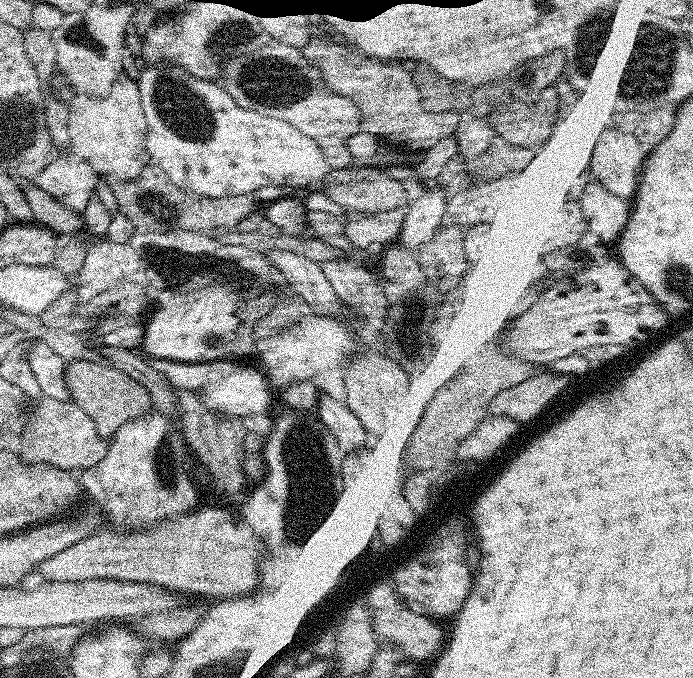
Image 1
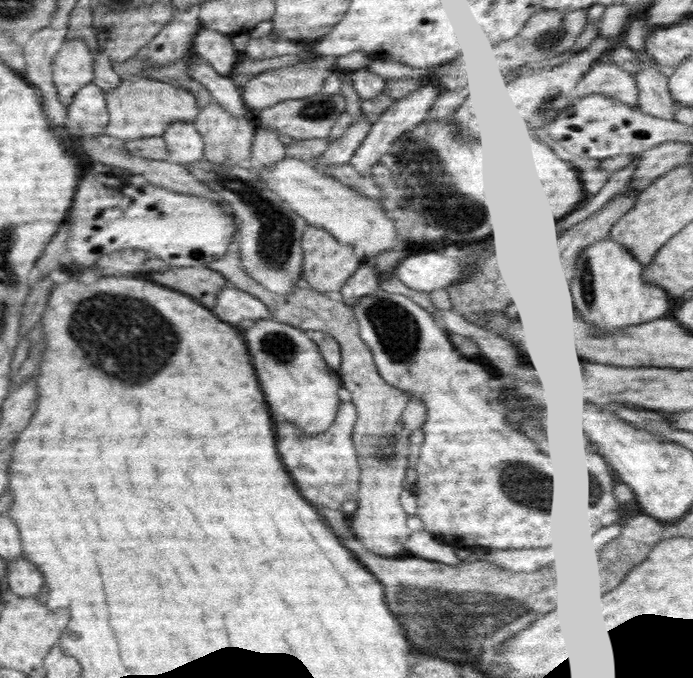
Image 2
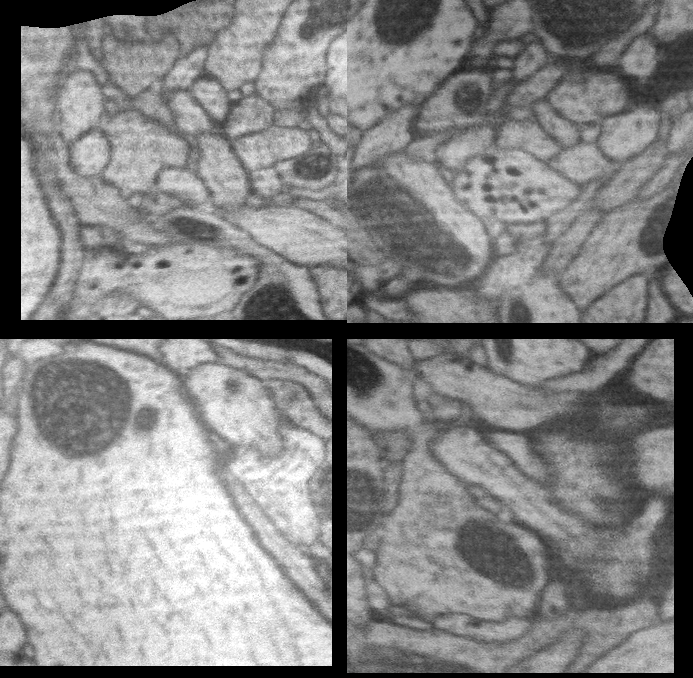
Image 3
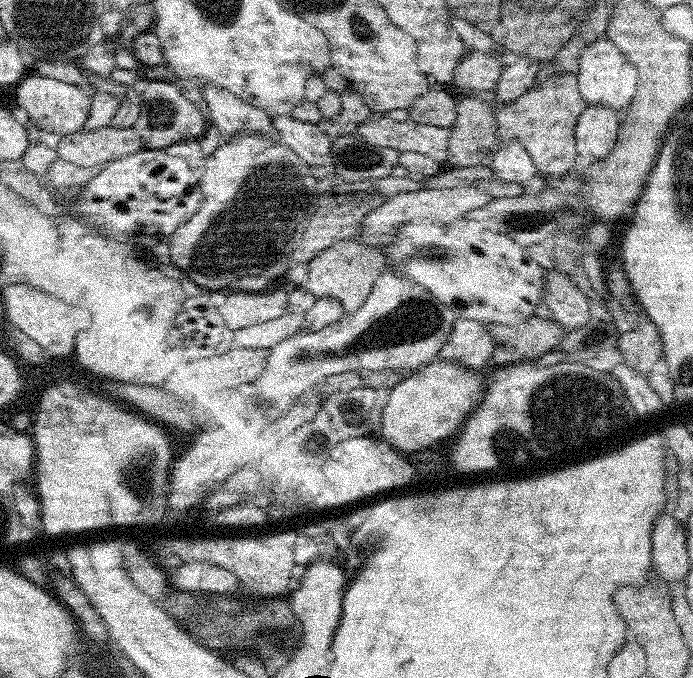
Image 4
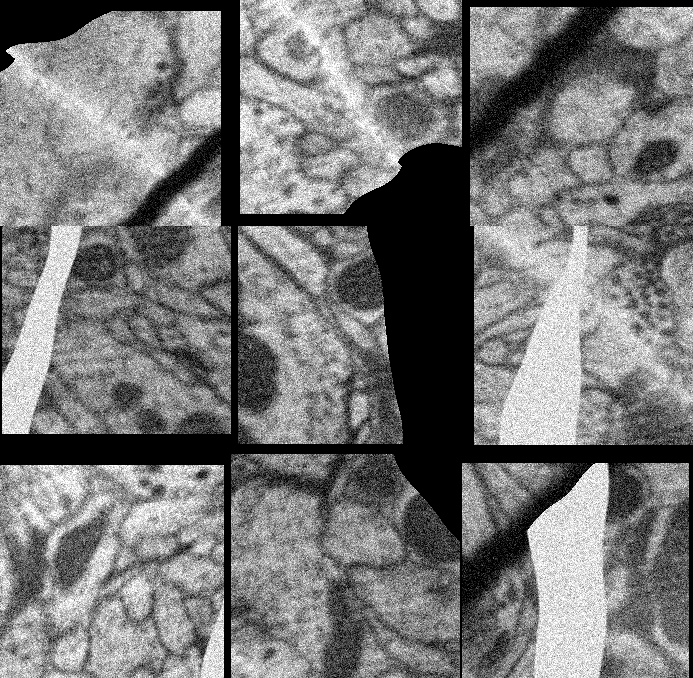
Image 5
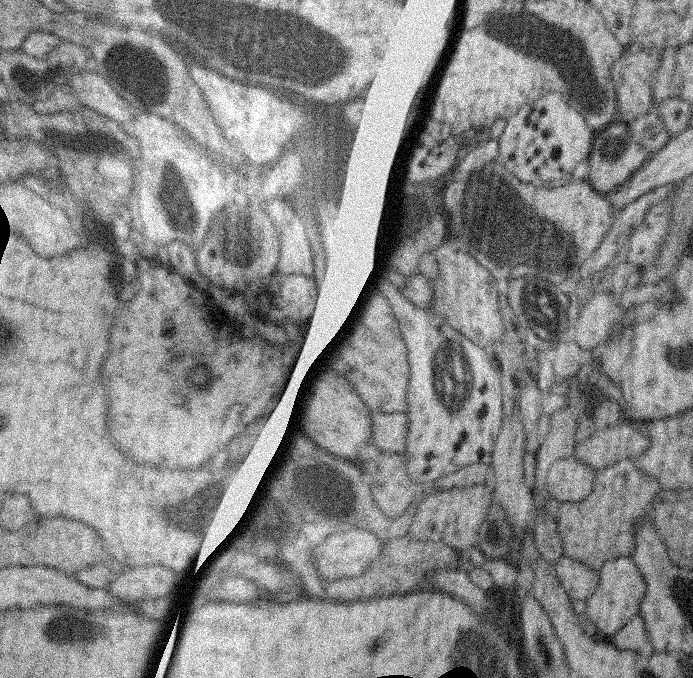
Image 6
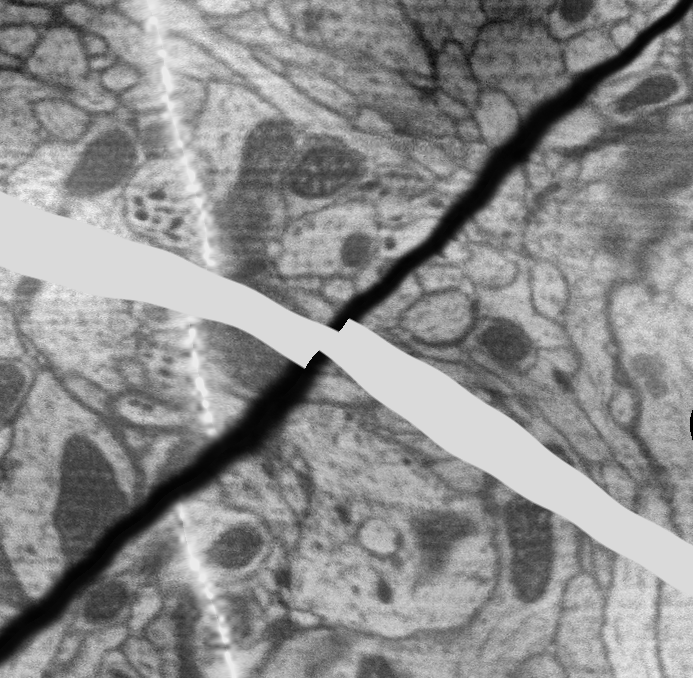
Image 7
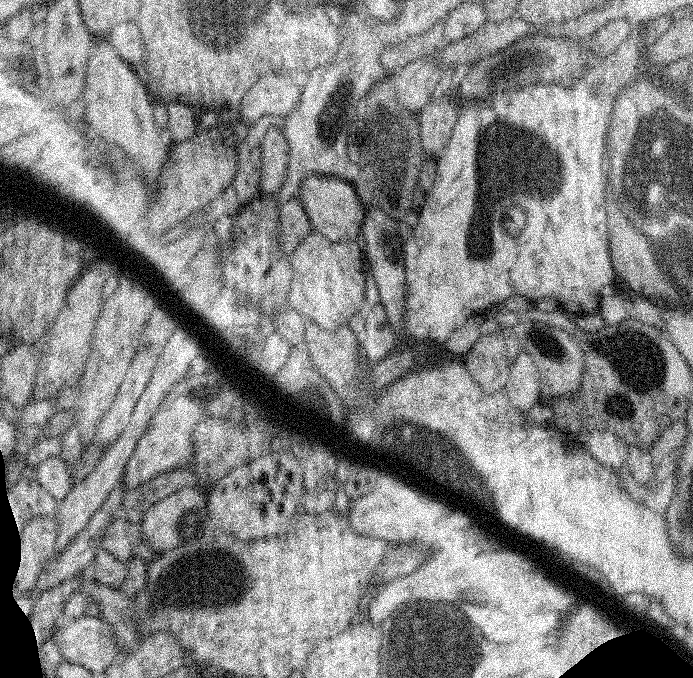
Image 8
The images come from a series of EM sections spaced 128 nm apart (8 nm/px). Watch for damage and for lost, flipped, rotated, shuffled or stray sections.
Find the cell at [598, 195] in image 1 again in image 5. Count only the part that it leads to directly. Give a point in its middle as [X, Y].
[70, 653]

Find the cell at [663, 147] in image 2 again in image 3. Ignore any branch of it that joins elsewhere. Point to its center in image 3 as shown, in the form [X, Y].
[633, 175]

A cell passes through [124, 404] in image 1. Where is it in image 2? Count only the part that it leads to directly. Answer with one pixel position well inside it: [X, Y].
[674, 200]

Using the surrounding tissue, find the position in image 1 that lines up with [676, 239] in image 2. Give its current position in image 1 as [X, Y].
[73, 407]

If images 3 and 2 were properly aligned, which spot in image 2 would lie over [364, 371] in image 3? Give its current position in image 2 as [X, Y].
[391, 316]

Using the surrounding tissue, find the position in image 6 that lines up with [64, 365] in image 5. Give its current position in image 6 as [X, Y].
[633, 394]

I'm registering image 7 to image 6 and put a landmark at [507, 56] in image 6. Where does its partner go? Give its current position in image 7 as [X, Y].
[54, 311]

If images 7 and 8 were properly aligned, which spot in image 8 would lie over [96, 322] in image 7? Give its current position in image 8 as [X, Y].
[342, 542]

